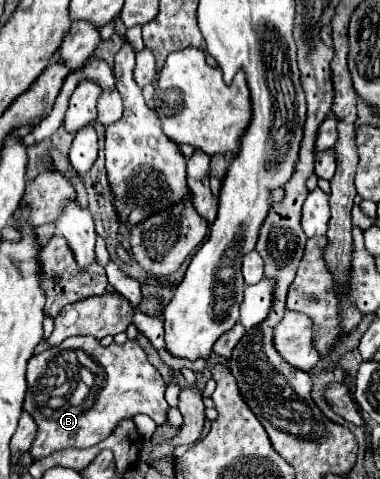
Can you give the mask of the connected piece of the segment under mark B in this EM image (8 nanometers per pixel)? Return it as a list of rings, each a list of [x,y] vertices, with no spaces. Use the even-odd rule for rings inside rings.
[[[69,337],[61,345],[33,355],[27,363],[27,395],[23,409],[31,413],[39,427],[29,453],[33,459],[41,459],[67,447],[93,447],[109,437],[121,419],[133,417],[137,413],[145,413],[157,425],[163,425],[169,409],[163,393],[165,381],[149,363],[147,353],[139,347],[137,339],[131,339],[125,345],[111,343],[103,347],[93,337]],[[71,349],[85,351],[101,369],[83,367],[79,359],[71,357]],[[81,381],[89,387],[89,391],[93,391],[87,395],[87,401],[85,397],[75,397]]]

